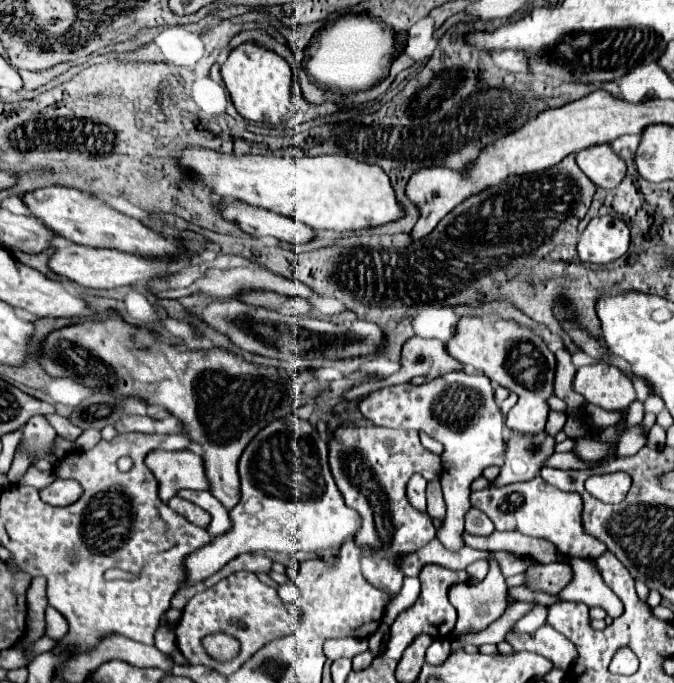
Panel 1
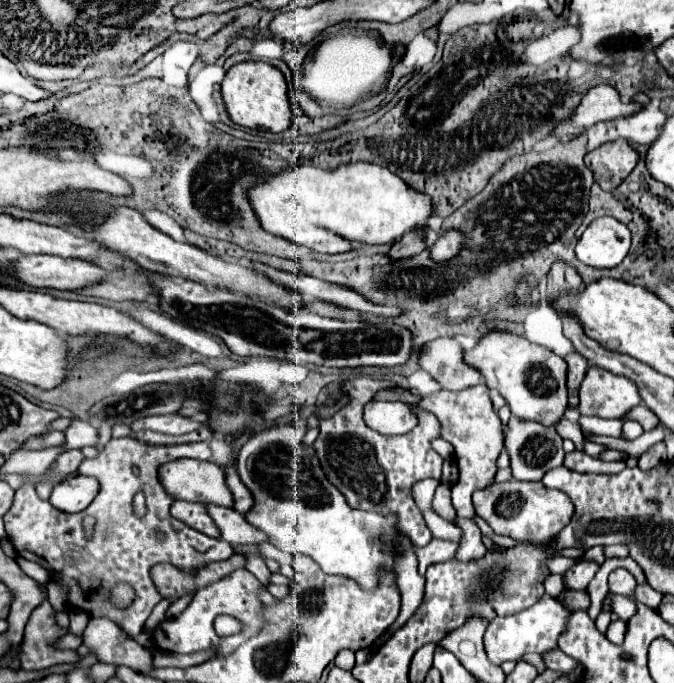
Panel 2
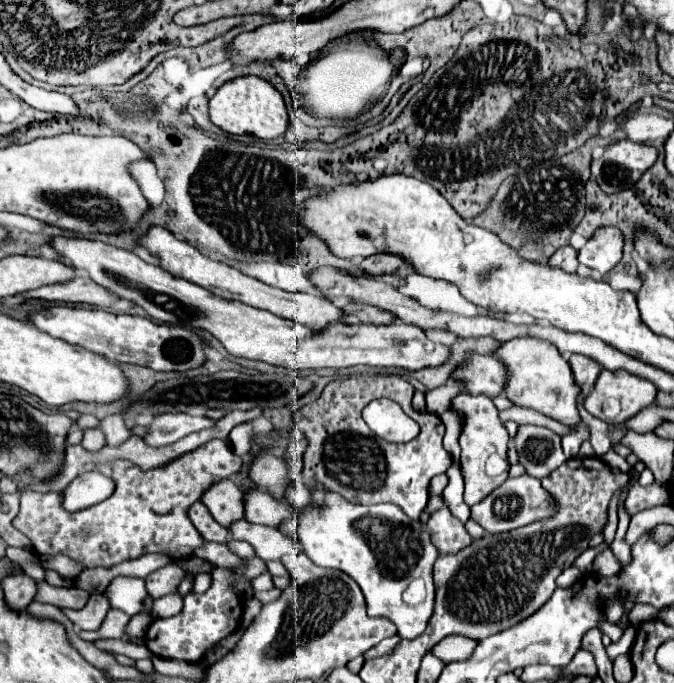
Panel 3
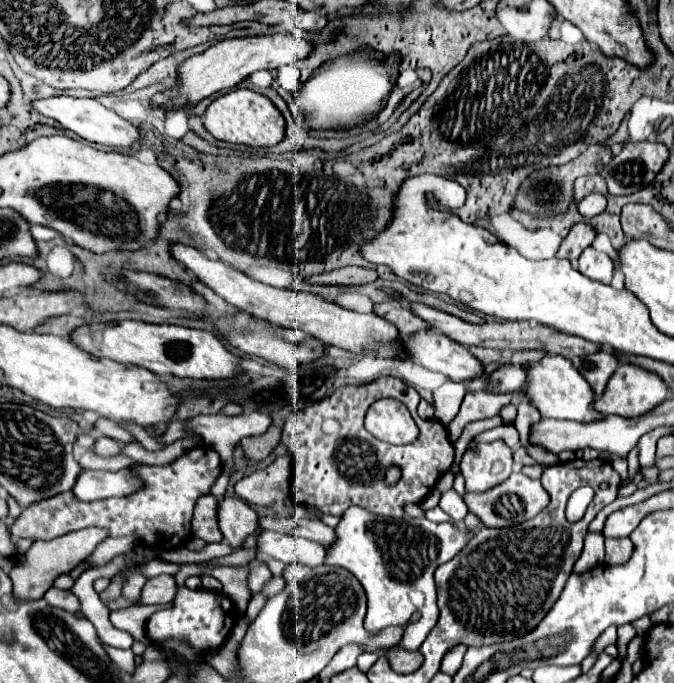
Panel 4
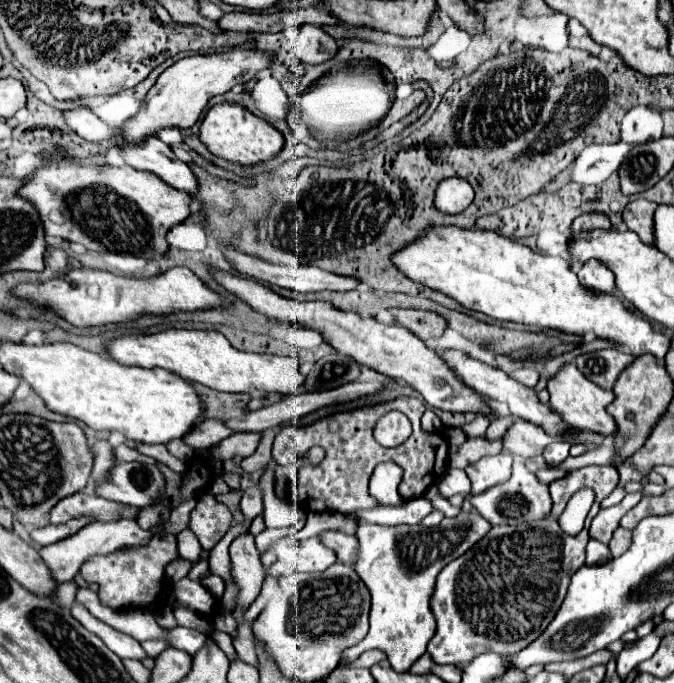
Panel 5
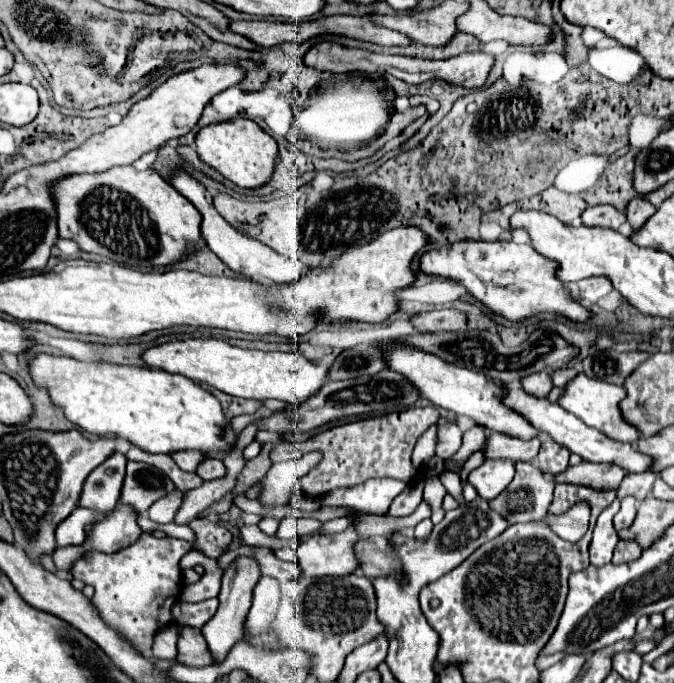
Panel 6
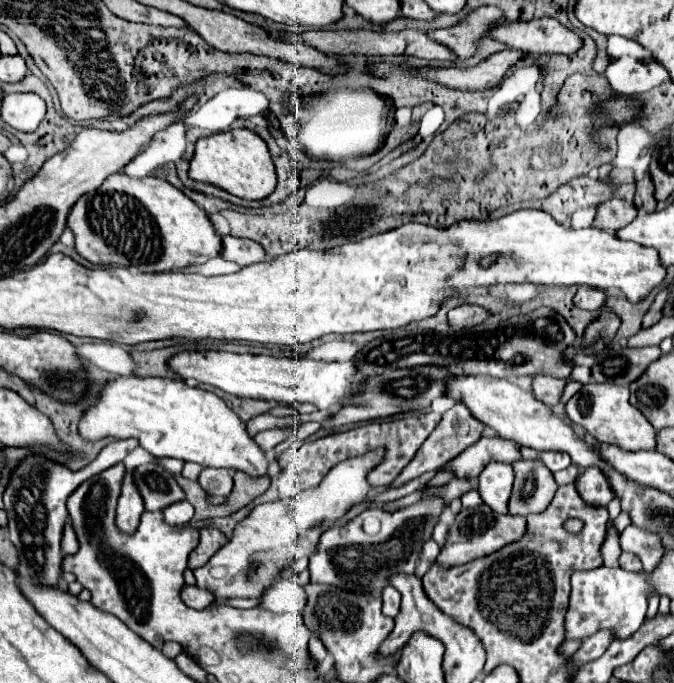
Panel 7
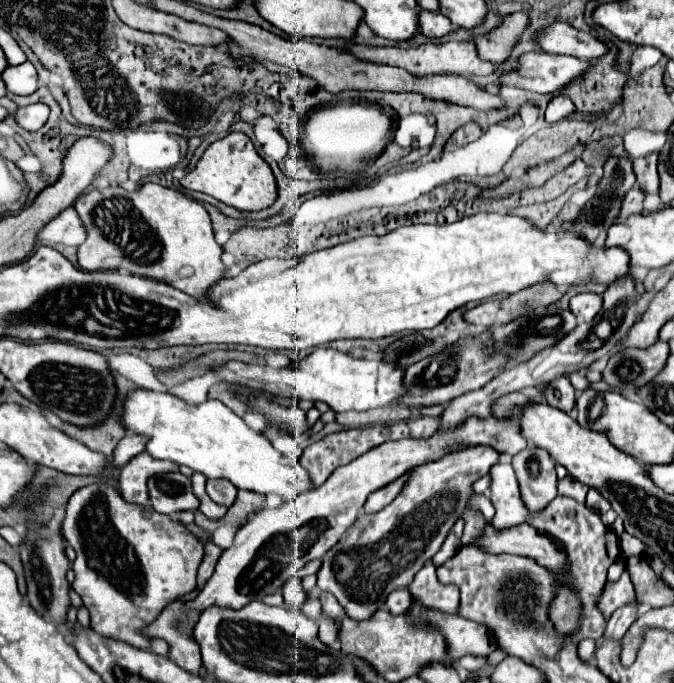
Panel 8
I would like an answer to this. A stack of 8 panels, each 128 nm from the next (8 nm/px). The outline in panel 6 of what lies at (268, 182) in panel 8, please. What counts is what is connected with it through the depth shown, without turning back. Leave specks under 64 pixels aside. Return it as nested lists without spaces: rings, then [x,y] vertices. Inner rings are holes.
[[[238,118],[222,124],[204,126],[196,134],[196,152],[204,164],[220,172],[238,188],[252,190],[270,182],[274,160],[278,156],[278,146],[276,146],[276,140],[270,134],[266,134],[256,122]]]

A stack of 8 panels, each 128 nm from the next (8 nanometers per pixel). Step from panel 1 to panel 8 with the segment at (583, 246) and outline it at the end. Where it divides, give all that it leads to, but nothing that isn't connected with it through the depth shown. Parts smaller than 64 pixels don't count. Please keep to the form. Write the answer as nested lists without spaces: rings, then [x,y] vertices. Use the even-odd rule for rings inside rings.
[[[578,294],[570,300],[570,312],[576,316],[578,322],[592,322],[594,316],[602,308],[602,296],[598,294]]]

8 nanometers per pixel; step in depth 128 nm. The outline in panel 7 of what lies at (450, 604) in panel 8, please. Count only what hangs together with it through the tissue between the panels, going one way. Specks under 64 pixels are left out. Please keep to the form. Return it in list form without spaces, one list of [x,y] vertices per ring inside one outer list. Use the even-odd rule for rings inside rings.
[[[428,540],[428,542],[424,544],[422,556],[420,556],[420,562],[418,562],[418,568],[416,568],[416,578],[422,578],[422,576],[430,570],[432,562],[436,560],[436,556],[438,556],[438,546],[436,546],[434,540]]]

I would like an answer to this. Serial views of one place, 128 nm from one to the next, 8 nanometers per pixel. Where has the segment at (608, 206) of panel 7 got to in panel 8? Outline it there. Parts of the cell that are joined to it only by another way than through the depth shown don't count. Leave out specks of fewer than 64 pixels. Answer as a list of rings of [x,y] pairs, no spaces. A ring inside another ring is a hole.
[[[636,184],[628,194],[626,194],[626,198],[624,198],[624,202],[622,202],[622,210],[620,210],[620,216],[622,218],[628,218],[628,216],[632,216],[632,214],[640,214],[642,212],[642,200],[644,200],[644,190]]]

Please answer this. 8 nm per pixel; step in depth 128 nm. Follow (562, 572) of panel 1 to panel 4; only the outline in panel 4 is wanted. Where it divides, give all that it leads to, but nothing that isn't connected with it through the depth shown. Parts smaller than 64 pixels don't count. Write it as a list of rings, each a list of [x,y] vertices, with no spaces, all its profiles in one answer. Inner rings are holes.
[[[616,538],[616,540],[606,540],[606,564],[622,564],[630,558],[632,554],[632,540],[626,538]]]

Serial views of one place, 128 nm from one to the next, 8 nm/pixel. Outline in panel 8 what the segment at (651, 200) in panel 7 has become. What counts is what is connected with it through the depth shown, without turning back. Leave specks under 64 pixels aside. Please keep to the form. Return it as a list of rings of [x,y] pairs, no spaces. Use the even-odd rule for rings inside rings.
[[[650,154],[646,158],[638,158],[634,162],[634,172],[638,178],[638,184],[644,192],[658,192],[658,154]]]

